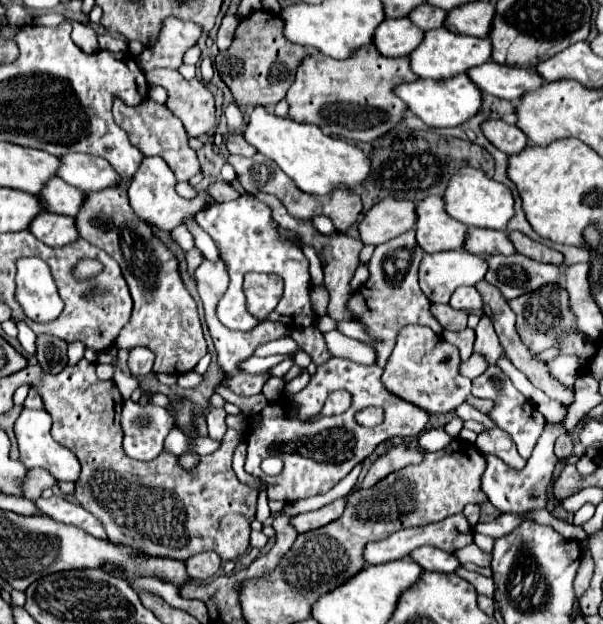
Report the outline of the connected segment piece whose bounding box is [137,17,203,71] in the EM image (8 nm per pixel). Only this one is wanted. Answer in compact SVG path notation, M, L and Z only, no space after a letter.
M175 17L167 19L163 23L159 41L155 43L155 47L149 51L145 49L137 63L143 71L151 71L157 67L169 67L169 69L177 69L183 63L183 55L189 47L193 47L199 37L201 37L201 27L197 23L187 23L187 21L179 21Z

